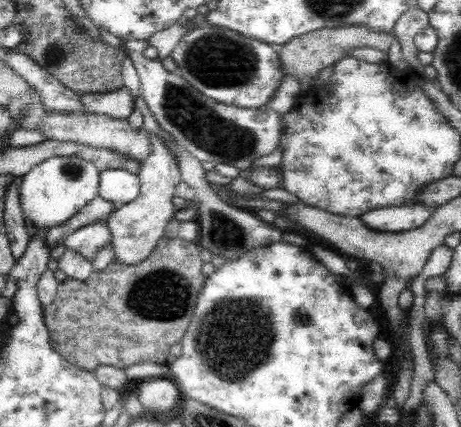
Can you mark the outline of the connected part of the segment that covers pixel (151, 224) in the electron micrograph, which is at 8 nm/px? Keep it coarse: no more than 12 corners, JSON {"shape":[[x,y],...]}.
{"shape":[[159,136],[137,173],[138,198],[106,218],[113,260],[152,254],[178,211],[175,155]]}

